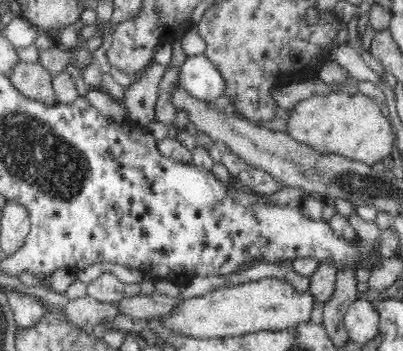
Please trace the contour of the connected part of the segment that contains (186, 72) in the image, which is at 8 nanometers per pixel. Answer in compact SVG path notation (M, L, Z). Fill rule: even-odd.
M206 54L186 56L180 66L180 86L190 96L214 105L224 95L225 83L220 71L210 62Z

